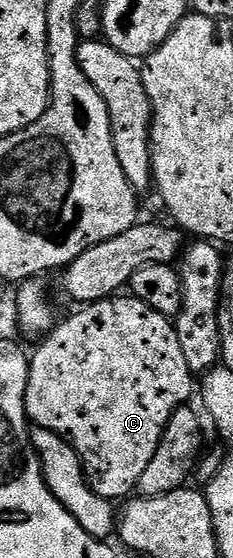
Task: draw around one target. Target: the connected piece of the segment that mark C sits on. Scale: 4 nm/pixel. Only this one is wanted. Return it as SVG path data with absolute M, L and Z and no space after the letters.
M115 294L109 300L98 300L94 304L88 304L77 309L75 316L70 316L66 321L55 323L53 330L41 341L42 344L29 357L30 373L28 374L28 386L26 387L26 414L31 425L46 427L62 436L76 450L76 454L82 460L86 481L92 491L98 496L111 502L118 502L121 496L129 497L130 491L137 489L144 477L148 464L152 462L160 446L165 427L178 408L189 405L190 395L196 392L196 376L191 372L188 361L184 359L184 350L180 350L180 338L178 329L172 323L171 317L152 310L152 306L144 306L144 302L135 300L129 294Z

